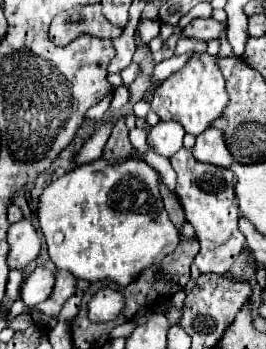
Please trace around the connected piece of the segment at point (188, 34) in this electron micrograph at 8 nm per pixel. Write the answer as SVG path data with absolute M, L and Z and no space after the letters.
M195 18L193 22L189 22L183 28L183 36L185 38L197 38L197 40L211 40L211 38L219 38L219 34L223 32L223 24L215 22L213 18Z

